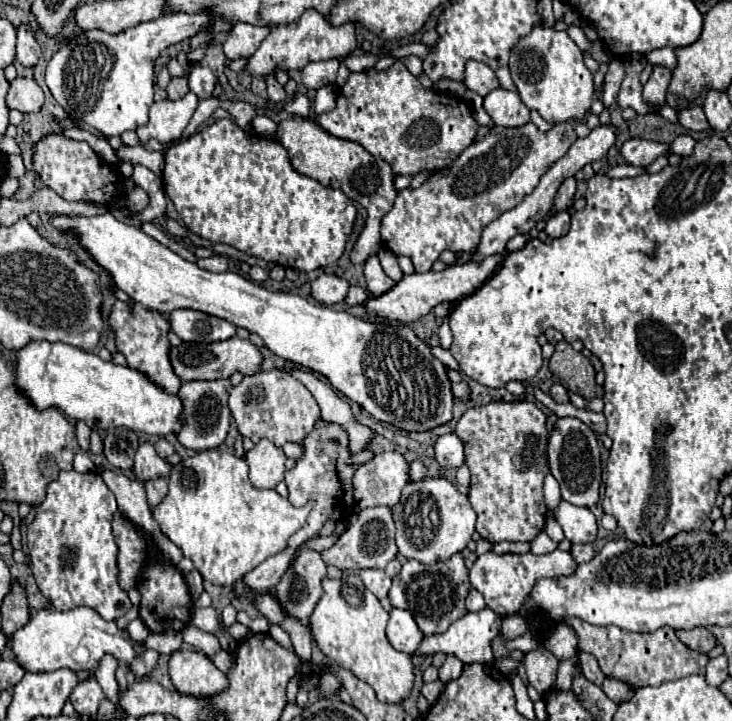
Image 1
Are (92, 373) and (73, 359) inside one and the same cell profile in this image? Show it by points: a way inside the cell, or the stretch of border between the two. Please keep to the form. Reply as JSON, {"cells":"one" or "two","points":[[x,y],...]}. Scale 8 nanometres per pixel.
{"cells":"one","points":[[83,363]]}

